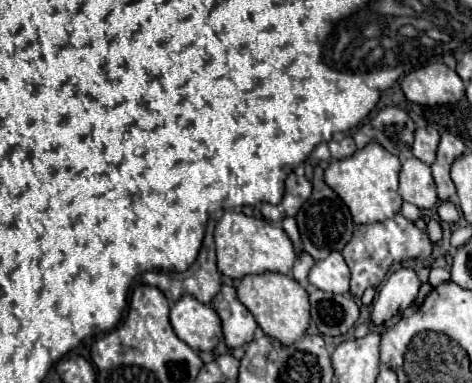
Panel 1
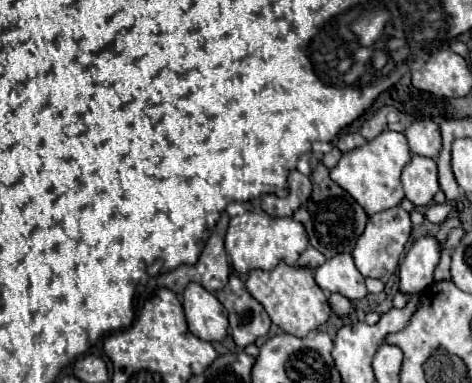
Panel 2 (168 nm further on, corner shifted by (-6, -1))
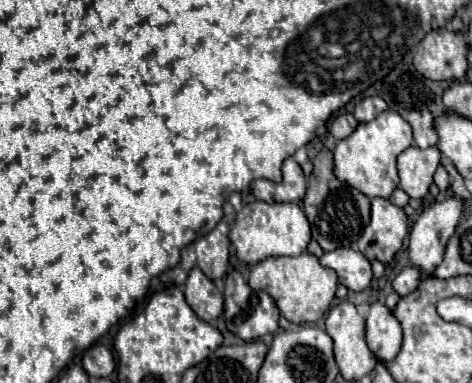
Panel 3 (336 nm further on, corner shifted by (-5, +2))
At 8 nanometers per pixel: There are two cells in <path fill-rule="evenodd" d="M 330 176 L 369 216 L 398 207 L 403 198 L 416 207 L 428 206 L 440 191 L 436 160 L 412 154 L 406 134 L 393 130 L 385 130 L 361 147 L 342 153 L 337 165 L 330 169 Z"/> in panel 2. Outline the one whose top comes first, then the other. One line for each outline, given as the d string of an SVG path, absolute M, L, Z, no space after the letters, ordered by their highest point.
M385 130L372 141L365 142L347 153L342 153L335 167L330 169L331 180L347 191L370 215L398 207L404 198L401 175L411 162L412 152L406 134Z
M412 154L411 162L403 168L401 184L404 198L409 199L413 205L430 205L436 193L440 191L436 160Z

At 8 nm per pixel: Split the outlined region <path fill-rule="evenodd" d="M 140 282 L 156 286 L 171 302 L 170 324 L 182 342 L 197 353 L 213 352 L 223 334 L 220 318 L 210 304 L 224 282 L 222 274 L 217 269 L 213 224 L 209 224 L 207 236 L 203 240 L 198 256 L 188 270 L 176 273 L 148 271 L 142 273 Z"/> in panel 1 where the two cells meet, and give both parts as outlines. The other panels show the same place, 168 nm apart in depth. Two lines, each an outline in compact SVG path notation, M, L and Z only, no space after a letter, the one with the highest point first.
M209 224L207 236L205 236L205 240L203 240L198 256L191 266L189 266L188 270L176 273L148 271L142 273L140 282L148 284L149 286L156 286L161 290L164 296L167 297L171 304L174 304L175 301L185 295L190 295L196 300L199 300L199 302L202 302L202 304L210 305L219 289L222 288L224 282L222 274L217 269L216 249L215 244L213 244L213 224Z
M190 295L171 304L170 324L177 337L197 353L213 352L223 337L215 310Z

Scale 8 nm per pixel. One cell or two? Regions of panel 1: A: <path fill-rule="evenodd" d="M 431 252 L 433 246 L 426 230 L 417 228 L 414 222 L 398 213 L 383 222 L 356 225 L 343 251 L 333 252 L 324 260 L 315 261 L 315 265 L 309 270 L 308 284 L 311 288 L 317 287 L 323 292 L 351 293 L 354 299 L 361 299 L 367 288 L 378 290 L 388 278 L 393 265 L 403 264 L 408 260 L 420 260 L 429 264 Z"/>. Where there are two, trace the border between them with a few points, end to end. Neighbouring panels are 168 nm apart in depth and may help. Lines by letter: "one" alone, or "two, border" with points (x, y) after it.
A: two, border (340, 251), (349, 271), (349, 292)

